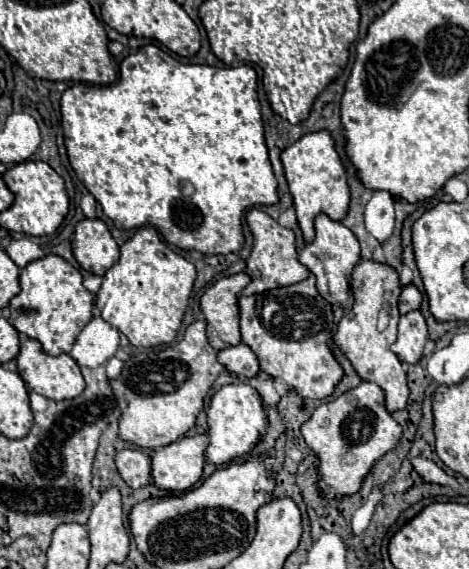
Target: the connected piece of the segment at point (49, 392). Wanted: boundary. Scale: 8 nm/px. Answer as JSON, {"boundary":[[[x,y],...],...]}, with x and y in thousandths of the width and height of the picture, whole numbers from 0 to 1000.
{"boundary":[[[51,596],[43,606],[43,620],[34,627],[38,634],[38,659],[51,666],[51,673],[94,694],[98,701],[111,705],[132,705],[132,701],[158,701],[162,694],[171,694],[179,687],[179,666],[171,659],[171,645],[162,641],[162,634],[149,624],[124,624],[124,627],[107,627],[90,617],[85,603],[72,596]]]}

